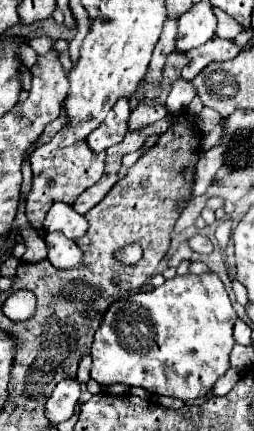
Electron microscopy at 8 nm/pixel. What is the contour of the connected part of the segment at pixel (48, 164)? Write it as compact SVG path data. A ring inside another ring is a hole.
M66 128L60 130L48 144L36 148L30 156L32 162L32 172L34 172L34 180L32 180L32 190L30 196L26 200L26 218L32 224L34 230L42 228L42 220L46 216L46 212L50 210L50 206L54 202L66 202L66 204L74 204L74 200L92 184L96 184L102 174L104 174L104 158L106 152L90 152L90 146L80 140L74 142L70 146L62 146L64 142L64 134Z

